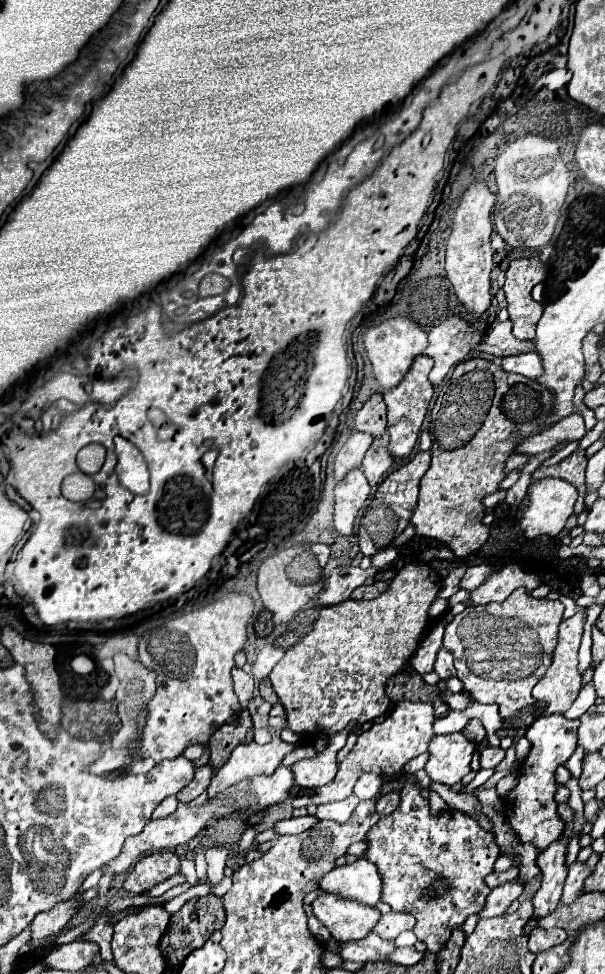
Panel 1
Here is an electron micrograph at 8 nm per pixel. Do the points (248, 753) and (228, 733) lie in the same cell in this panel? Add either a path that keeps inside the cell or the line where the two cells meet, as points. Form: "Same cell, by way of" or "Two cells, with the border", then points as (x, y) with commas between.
Two cells, with the border (214, 773), (217, 773), (217, 770), (222, 765), (225, 765), (226, 761), (229, 761), (231, 752), (239, 744), (251, 743), (253, 741)

